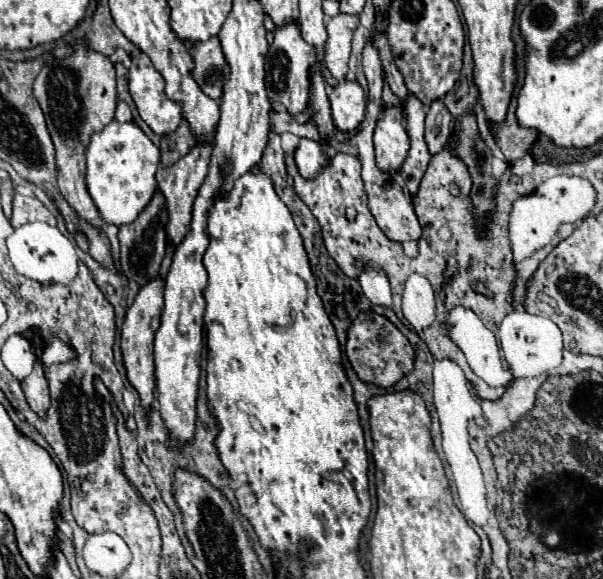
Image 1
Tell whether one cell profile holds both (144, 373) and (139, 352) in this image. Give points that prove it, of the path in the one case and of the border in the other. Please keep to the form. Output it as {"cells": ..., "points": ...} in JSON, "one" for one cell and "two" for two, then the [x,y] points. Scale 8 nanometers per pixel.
{"cells":"one","points":[[144,363]]}

